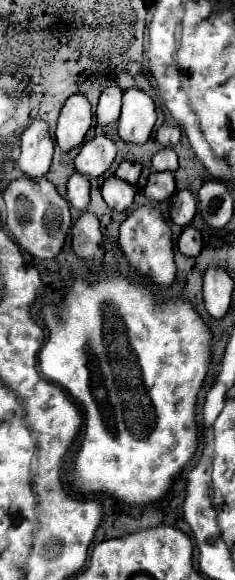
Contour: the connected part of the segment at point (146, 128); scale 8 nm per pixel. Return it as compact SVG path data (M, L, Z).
M128 88L124 92L124 104L120 114L118 134L124 142L144 144L156 124L154 100L140 88Z

